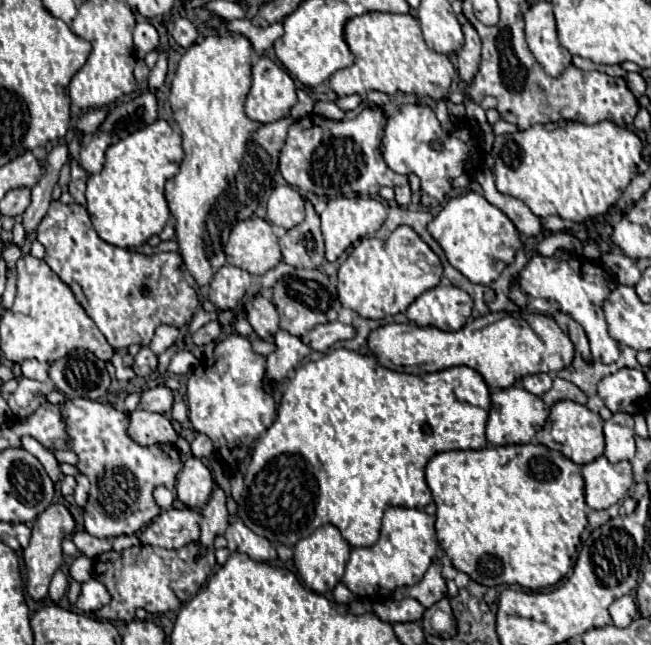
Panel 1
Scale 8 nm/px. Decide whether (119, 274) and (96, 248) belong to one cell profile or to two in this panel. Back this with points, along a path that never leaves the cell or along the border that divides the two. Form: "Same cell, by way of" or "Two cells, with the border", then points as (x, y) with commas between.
Same cell, by way of (104, 262)

